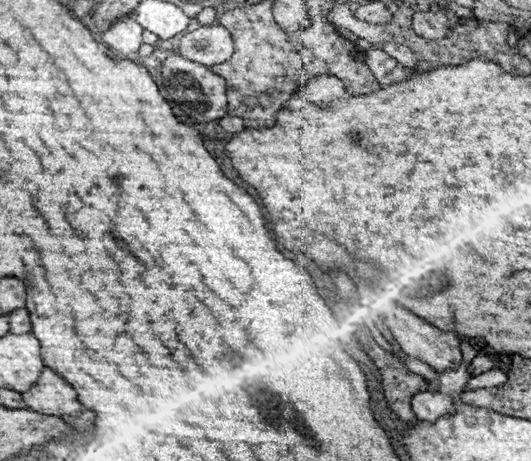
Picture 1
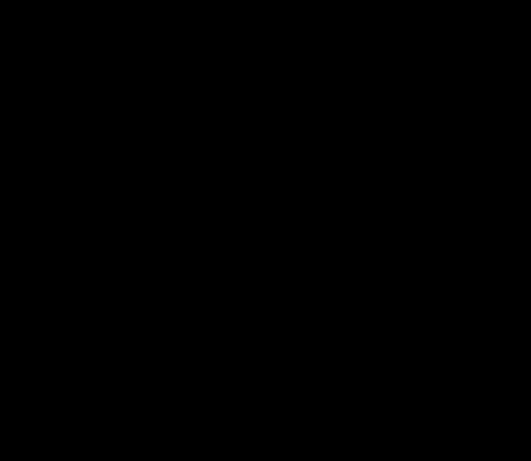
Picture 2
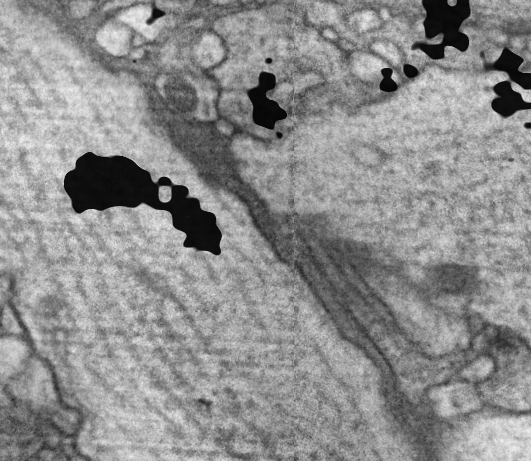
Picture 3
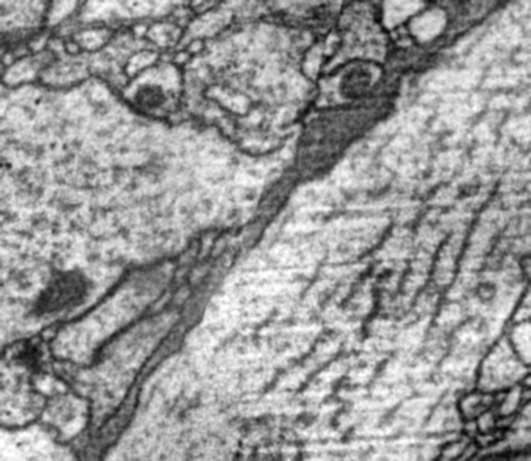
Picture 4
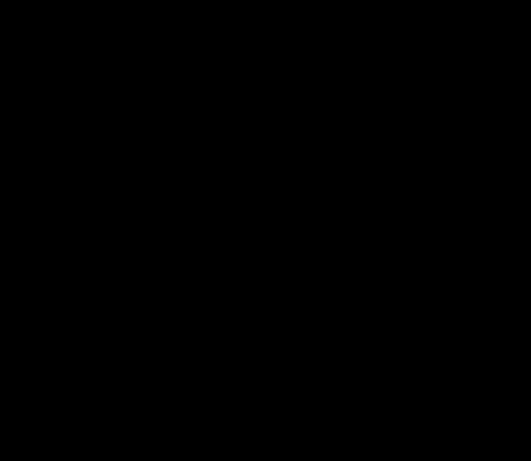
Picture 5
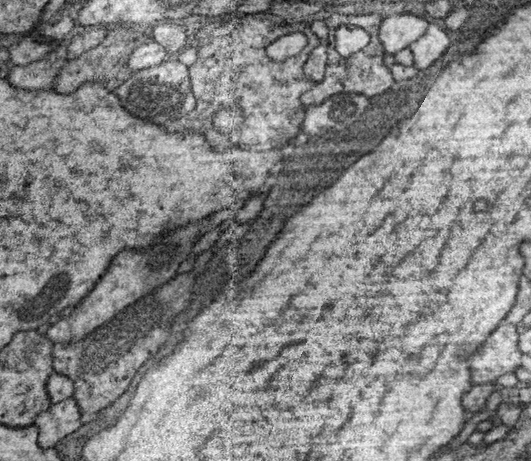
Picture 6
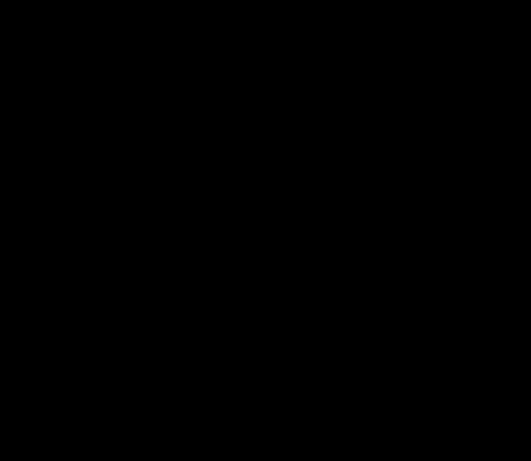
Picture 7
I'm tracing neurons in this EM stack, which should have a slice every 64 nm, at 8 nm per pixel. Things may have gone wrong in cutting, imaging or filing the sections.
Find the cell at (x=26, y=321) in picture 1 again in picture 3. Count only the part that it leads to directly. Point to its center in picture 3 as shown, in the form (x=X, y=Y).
(x=10, y=325)

